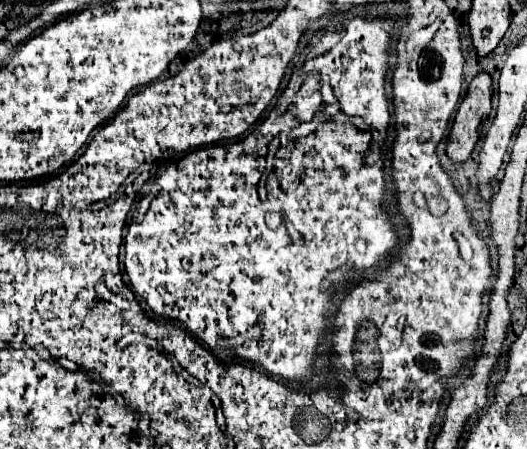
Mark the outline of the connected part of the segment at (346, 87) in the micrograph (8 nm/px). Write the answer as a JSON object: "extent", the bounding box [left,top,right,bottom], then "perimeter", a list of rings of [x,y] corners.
{"extent":[304,20,392,132],"perimeter":[[[352,20],[346,34],[338,44],[332,46],[332,50],[304,64],[304,70],[316,70],[316,74],[330,76],[330,86],[334,90],[336,104],[324,104],[330,110],[327,116],[333,117],[340,110],[348,116],[360,116],[366,124],[370,124],[370,128],[376,128],[378,132],[386,131],[391,115],[388,114],[388,102],[384,96],[384,78],[390,58],[392,26],[392,20]]]}

